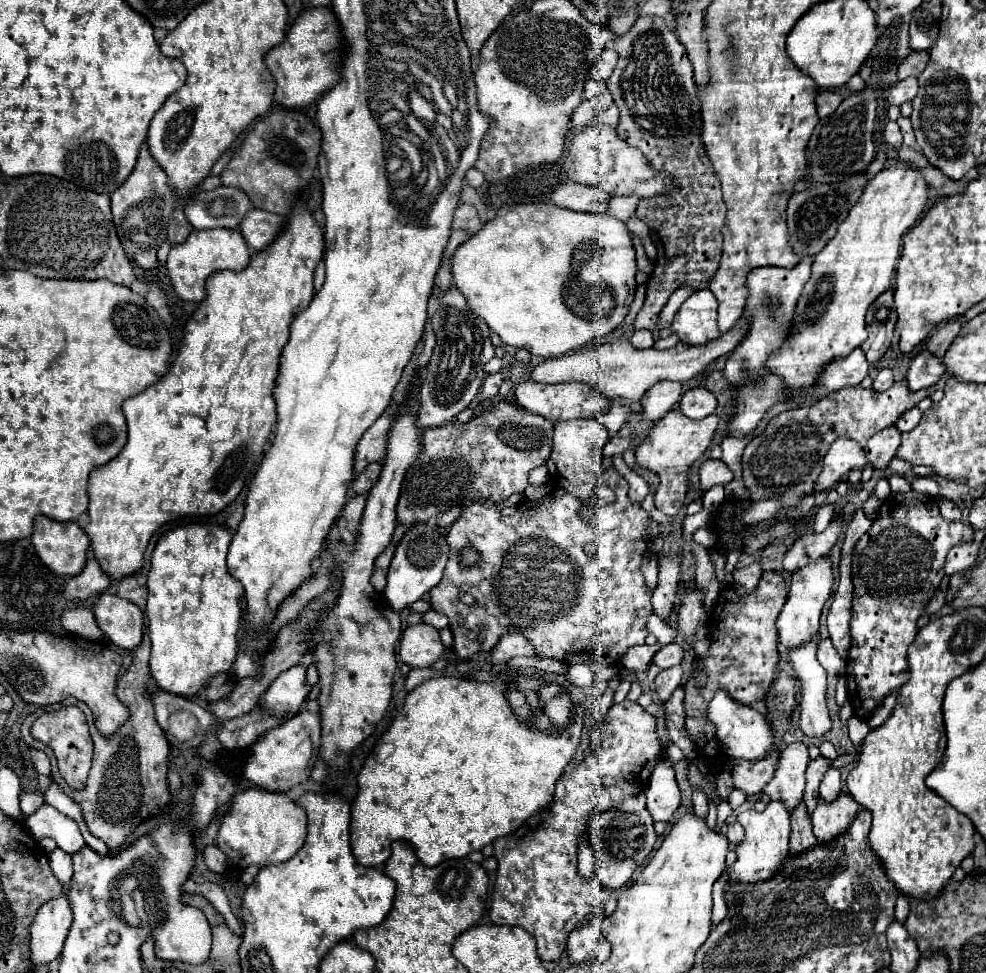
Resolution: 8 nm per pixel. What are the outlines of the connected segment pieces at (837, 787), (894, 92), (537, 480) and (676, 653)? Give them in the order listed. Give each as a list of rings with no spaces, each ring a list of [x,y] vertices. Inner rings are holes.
[[[830,767],[820,783],[820,797],[826,801],[826,803],[834,803],[840,793],[842,793],[842,779],[840,779],[840,771],[836,767]]]
[[[908,77],[890,89],[888,103],[890,105],[902,105],[906,101],[912,101],[916,97],[916,93],[918,93],[918,81],[916,81],[916,77]]]
[[[542,465],[542,467],[536,467],[530,477],[528,477],[528,483],[530,485],[544,485],[548,481],[548,469]]]
[[[670,643],[670,645],[666,645],[666,647],[662,647],[662,649],[656,651],[652,663],[658,665],[660,669],[670,669],[670,667],[682,663],[684,653],[686,651],[684,651],[684,647],[680,643]]]

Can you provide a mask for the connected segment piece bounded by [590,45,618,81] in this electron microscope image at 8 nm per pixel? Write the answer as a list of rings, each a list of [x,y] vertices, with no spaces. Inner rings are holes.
[[[608,45],[608,47],[602,51],[602,55],[600,55],[600,59],[596,61],[596,65],[592,67],[590,77],[592,77],[592,79],[598,79],[598,81],[608,81],[608,77],[612,75],[612,71],[614,71],[614,67],[616,67],[616,57],[618,57],[618,53],[614,51],[612,45]]]

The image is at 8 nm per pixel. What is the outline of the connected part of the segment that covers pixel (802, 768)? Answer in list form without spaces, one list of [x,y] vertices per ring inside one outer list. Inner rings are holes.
[[[792,743],[782,749],[772,781],[762,789],[770,801],[782,801],[788,811],[802,801],[804,773],[808,767],[808,749],[804,743]]]

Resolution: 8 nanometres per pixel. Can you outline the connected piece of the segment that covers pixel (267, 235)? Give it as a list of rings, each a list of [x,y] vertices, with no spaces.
[[[252,209],[240,223],[240,233],[252,251],[262,251],[280,235],[284,225],[286,217],[262,209]]]

